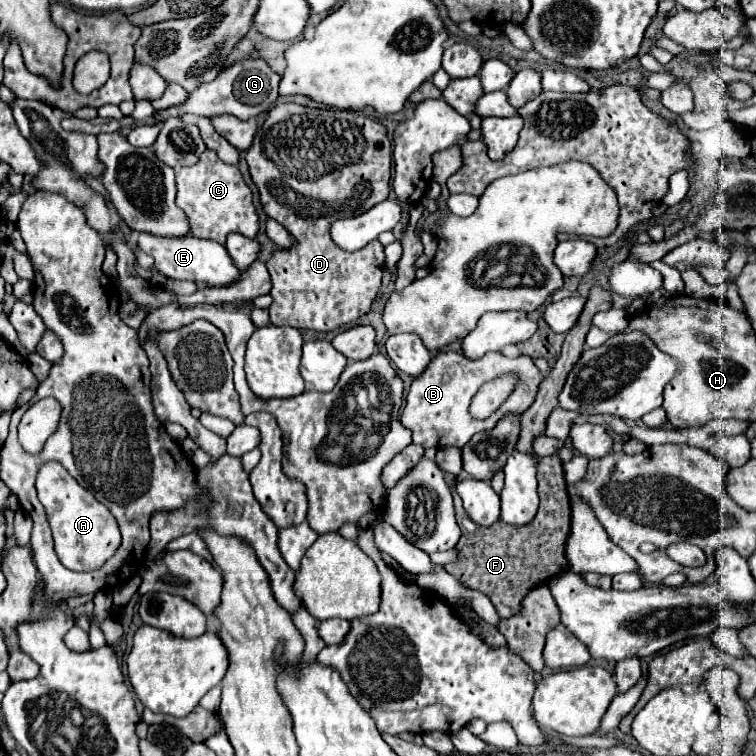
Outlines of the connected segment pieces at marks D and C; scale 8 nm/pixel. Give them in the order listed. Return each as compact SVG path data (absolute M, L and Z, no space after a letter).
M294 103L276 105L268 111L266 121L256 131L246 161L252 181L258 187L264 213L276 219L296 239L292 247L276 249L266 263L272 277L270 295L274 297L274 303L270 305L270 323L318 333L330 333L342 325L356 323L370 311L370 305L378 295L384 269L384 247L376 239L360 251L342 251L330 239L330 225L334 219L364 213L388 197L392 149L386 127L354 111L312 109Z
M208 149L200 155L200 163L182 167L176 175L176 185L176 205L186 213L192 235L214 239L218 243L226 243L228 233L240 233L248 239L256 237L258 215L252 203L252 191L244 183L238 167L220 161L214 151Z

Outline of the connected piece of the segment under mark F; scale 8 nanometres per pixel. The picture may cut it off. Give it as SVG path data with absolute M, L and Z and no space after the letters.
M558 455L536 457L538 459L538 495L540 507L532 523L526 527L512 527L508 523L496 521L490 527L472 523L462 507L462 499L454 495L456 519L462 529L462 537L456 543L458 559L446 563L444 569L460 579L466 587L486 593L496 607L500 617L512 617L520 611L522 597L544 579L552 579L568 569L564 557L564 543L570 531L570 497L562 473L562 461Z

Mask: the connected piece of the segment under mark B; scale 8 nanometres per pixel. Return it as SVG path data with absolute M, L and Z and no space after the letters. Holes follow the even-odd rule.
M454 351L440 353L430 361L426 371L422 375L418 375L414 379L414 383L410 385L410 391L406 397L406 407L402 411L400 421L406 429L412 431L412 441L422 447L436 447L436 449L464 447L474 433L492 429L506 411L524 413L532 405L542 377L544 375L536 369L534 359L530 359L526 355L508 359L502 353L488 353L482 359L470 361L462 353L454 353ZM506 373L512 373L520 379L520 383L516 385L516 391L512 391L512 395L504 401L504 407L500 407L500 411L494 411L488 419L484 419L484 421L472 419L472 415L468 415L468 403L472 403L472 395L476 395L476 391L484 383L488 383L500 375L506 375Z

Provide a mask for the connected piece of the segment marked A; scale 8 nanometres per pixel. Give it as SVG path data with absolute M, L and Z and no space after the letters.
M60 463L42 465L35 486L48 521L54 523L54 547L60 563L72 571L100 569L120 547L120 529L108 507L100 505L92 493L80 487Z

